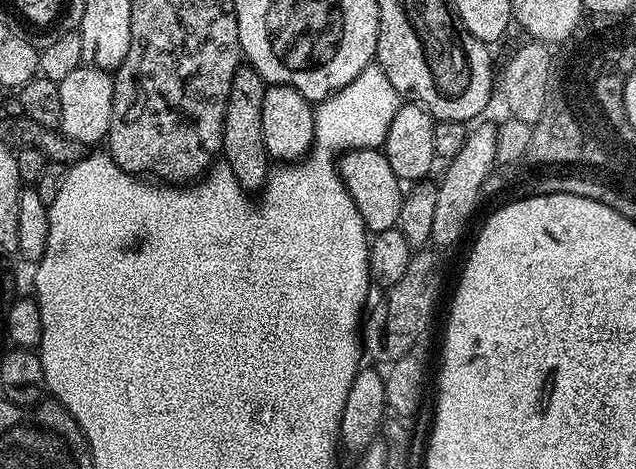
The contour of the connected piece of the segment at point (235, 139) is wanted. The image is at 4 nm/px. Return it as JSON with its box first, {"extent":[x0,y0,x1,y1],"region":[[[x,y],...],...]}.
{"extent":[222,67,270,191],"region":[[[241,67],[236,70],[232,90],[226,103],[222,157],[246,191],[263,190],[264,182],[268,180],[270,172],[270,161],[264,151],[262,135],[262,95],[265,88],[266,82],[261,79],[256,69]]]}

